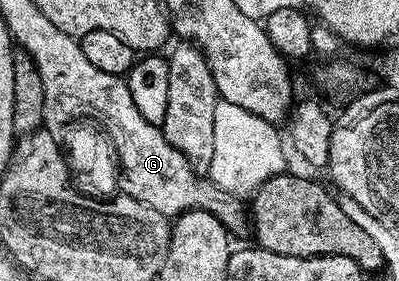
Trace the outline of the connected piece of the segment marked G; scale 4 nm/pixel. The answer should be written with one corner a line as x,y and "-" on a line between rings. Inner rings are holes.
73,37
42,39
42,47
50,47
50,51
42,51
42,55
31,55
30,60
36,65
36,69
40,69
44,90
53,93
54,90
64,89
71,98
101,108
108,131
118,131
117,143
122,143
122,151
116,155
117,166
120,168
117,190
121,194
132,197
167,217
177,217
190,210
204,210
218,218
231,236
237,237
245,231
247,234
247,204
245,207
242,204
245,202
239,196
226,192
209,178
201,179
198,176
201,174
186,155
166,140
161,126
144,121
140,109
136,109
136,101
132,101
132,93
123,76
96,69
96,65
91,65
88,57
84,57
81,42

